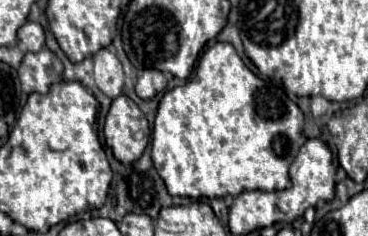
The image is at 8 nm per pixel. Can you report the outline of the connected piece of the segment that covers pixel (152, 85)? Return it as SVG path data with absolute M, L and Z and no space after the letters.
M144 70L136 82L136 94L140 98L154 98L156 92L166 88L166 76L160 70Z

